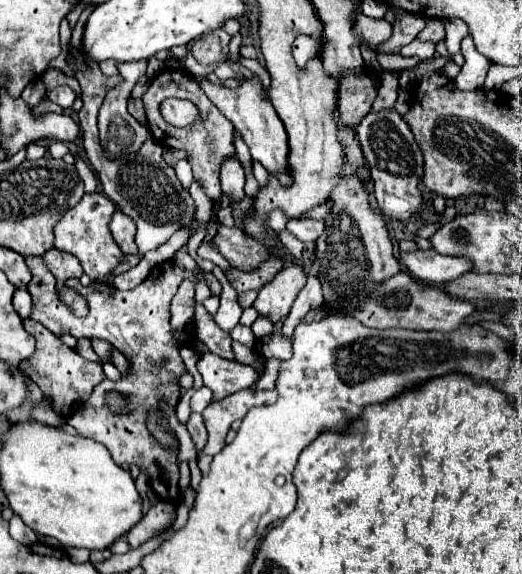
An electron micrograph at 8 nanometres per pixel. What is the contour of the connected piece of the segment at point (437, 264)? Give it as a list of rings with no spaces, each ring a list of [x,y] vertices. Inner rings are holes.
[[[435,249],[401,253],[401,261],[413,277],[437,285],[455,281],[457,277],[473,271],[473,261],[469,261],[469,257],[449,257],[437,253]]]

